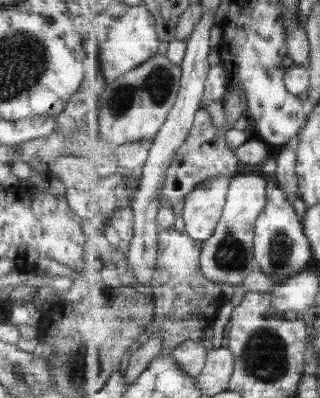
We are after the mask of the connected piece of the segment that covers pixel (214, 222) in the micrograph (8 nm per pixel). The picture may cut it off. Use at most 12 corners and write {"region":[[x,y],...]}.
{"region":[[231,177],[213,178],[186,197],[186,231],[215,235],[226,211]]}

